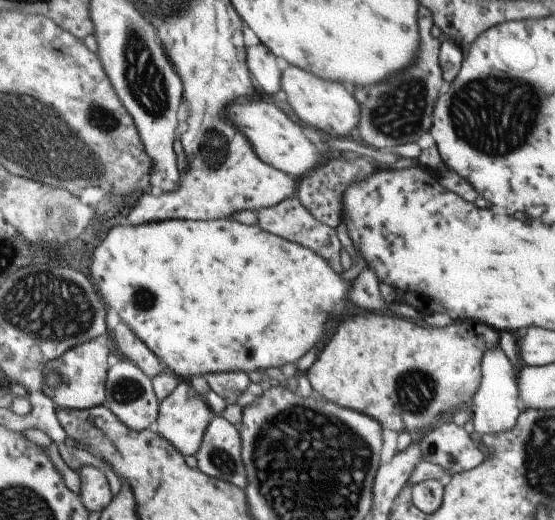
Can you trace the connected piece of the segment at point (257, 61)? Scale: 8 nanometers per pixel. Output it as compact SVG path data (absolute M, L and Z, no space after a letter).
M265 43L247 47L247 61L249 69L259 92L275 95L281 89L281 69L277 63L277 56Z

